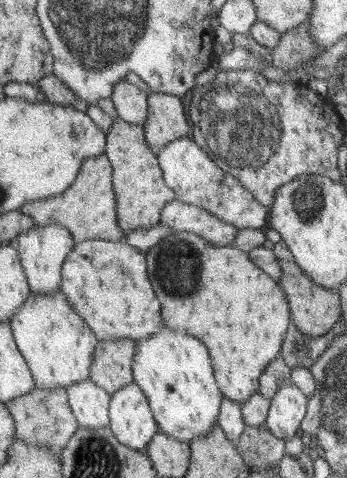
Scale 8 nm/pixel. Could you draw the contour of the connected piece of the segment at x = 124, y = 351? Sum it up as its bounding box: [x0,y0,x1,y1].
[90,339,138,396]

